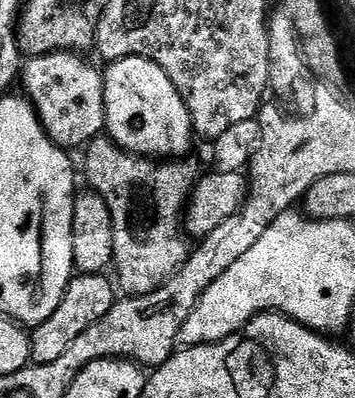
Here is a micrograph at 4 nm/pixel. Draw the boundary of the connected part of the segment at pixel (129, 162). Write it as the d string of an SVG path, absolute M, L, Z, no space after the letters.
M108 137L93 139L86 144L84 154L89 190L102 198L112 215L112 271L121 294L133 297L160 289L186 264L191 253L191 244L182 236L184 212L200 170L196 164L186 163L190 161L155 161L131 155Z

